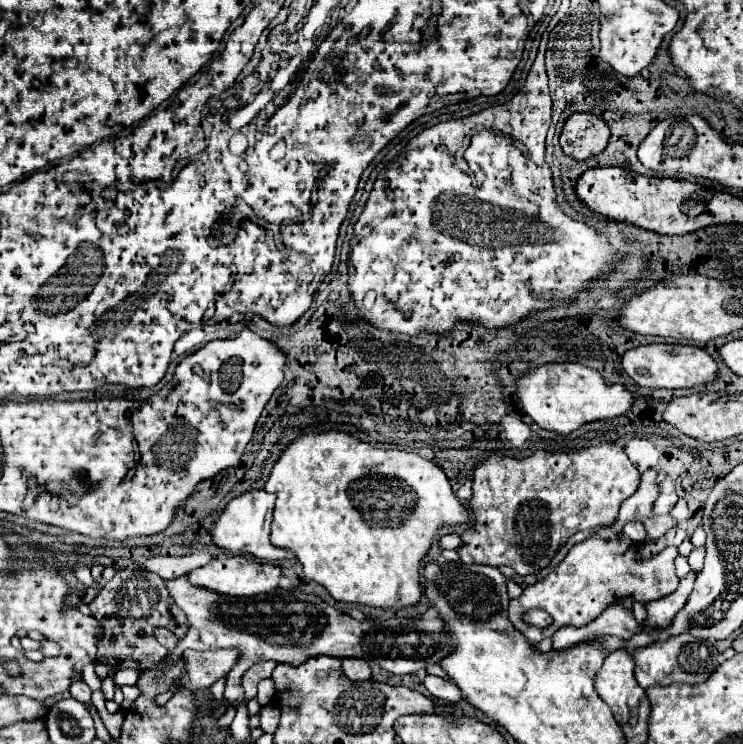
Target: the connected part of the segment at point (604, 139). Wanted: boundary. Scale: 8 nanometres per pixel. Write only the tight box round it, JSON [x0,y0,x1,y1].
[559,112,609,160]

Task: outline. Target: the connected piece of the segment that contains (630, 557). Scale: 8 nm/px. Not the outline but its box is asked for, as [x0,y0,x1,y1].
[509,534,679,644]

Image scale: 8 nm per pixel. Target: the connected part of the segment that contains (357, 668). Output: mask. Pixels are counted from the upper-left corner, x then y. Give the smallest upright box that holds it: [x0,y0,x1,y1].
[341,658,371,682]

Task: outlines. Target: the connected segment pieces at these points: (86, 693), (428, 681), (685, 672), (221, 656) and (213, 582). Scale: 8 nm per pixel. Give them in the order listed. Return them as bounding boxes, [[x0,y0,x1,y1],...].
[[69,680,91,704],[423,676,461,702],[635,634,721,688],[181,650,237,690],[189,556,281,596]]

